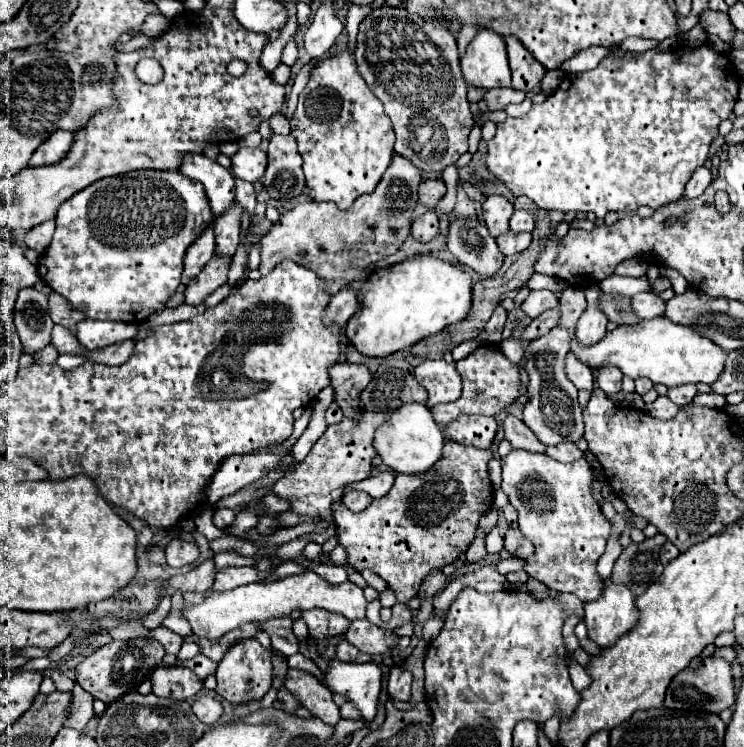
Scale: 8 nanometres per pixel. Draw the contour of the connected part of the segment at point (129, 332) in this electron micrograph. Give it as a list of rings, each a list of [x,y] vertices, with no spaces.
[[[83,320],[77,324],[77,340],[85,350],[99,350],[115,342],[135,338],[137,326],[109,320]]]

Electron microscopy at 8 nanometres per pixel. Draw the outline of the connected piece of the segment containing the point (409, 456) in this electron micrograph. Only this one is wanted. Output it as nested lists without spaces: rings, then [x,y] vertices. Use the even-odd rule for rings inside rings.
[[[403,404],[397,408],[389,420],[385,420],[373,440],[373,448],[377,456],[381,456],[383,464],[389,466],[397,474],[421,474],[427,472],[439,458],[443,450],[443,434],[437,428],[431,412],[423,404]]]

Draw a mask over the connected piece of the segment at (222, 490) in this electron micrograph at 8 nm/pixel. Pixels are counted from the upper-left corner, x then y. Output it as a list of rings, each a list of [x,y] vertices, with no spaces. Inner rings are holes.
[[[255,452],[243,456],[229,456],[223,466],[215,472],[211,484],[205,490],[207,504],[215,506],[221,498],[235,494],[243,486],[265,476],[269,470],[275,470],[283,456],[271,452]]]

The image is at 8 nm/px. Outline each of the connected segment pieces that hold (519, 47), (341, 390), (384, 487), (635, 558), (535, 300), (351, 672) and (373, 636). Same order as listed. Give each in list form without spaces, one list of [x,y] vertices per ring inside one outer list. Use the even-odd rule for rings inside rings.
[[[505,36],[505,44],[513,74],[513,88],[525,94],[533,92],[545,76],[545,68],[531,56],[531,52],[527,52],[527,48],[515,36]]]
[[[337,362],[335,368],[329,368],[331,386],[335,390],[335,404],[343,410],[347,418],[361,418],[359,412],[359,394],[371,382],[371,372],[363,364]]]
[[[379,472],[379,474],[375,474],[375,476],[369,476],[369,478],[363,480],[363,482],[356,482],[346,486],[344,494],[356,489],[365,490],[365,492],[367,492],[369,496],[373,496],[373,498],[381,498],[381,496],[385,496],[385,494],[391,490],[393,480],[395,480],[395,474],[393,474],[393,472]]]
[[[657,534],[655,538],[647,538],[641,544],[629,544],[613,566],[613,584],[625,584],[635,596],[641,596],[655,580],[659,580],[663,572],[659,548],[665,540],[667,538],[663,534]]]
[[[531,290],[527,294],[527,298],[523,300],[523,304],[521,304],[521,310],[523,310],[525,316],[537,318],[539,314],[543,314],[545,310],[555,308],[555,306],[557,306],[557,300],[555,300],[553,292],[549,292],[549,290]]]
[[[373,661],[367,663],[339,662],[325,674],[327,688],[343,694],[353,702],[361,714],[371,722],[377,714],[377,700],[381,692],[381,668]]]
[[[367,618],[365,620],[353,620],[351,628],[345,634],[345,640],[351,642],[361,652],[367,652],[371,656],[389,652],[399,644],[399,636],[393,630],[375,626]]]

